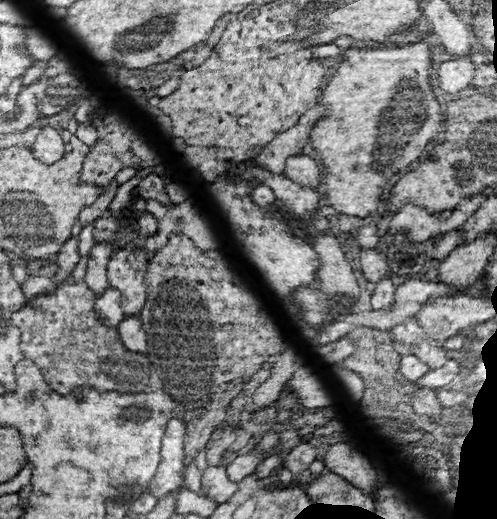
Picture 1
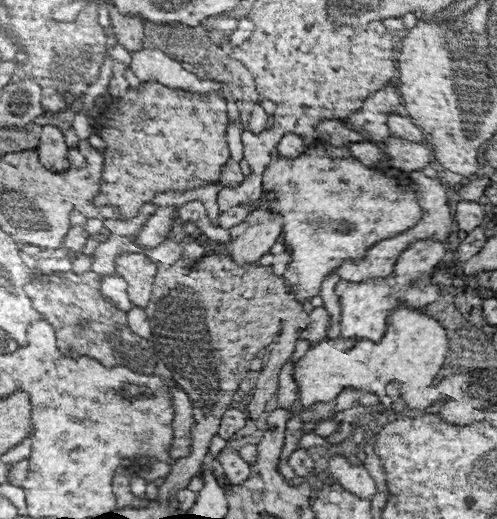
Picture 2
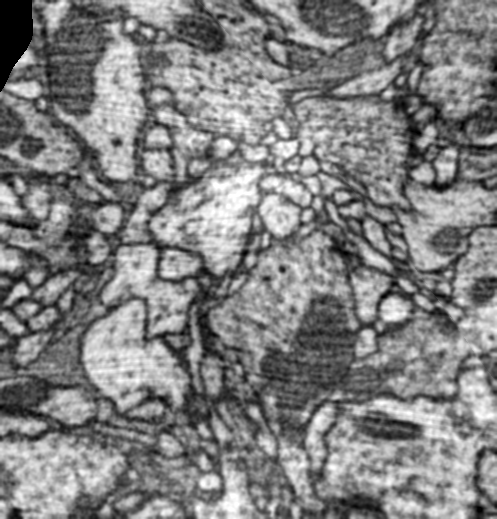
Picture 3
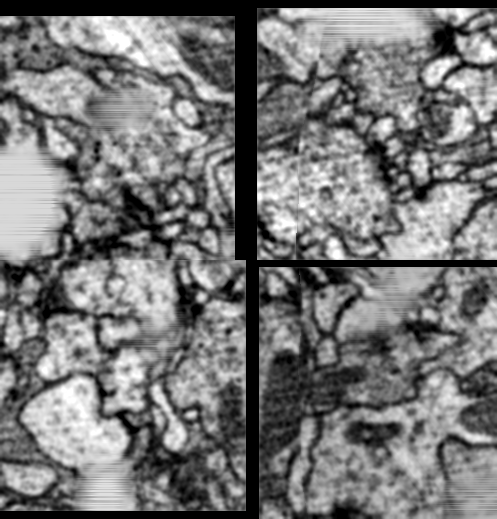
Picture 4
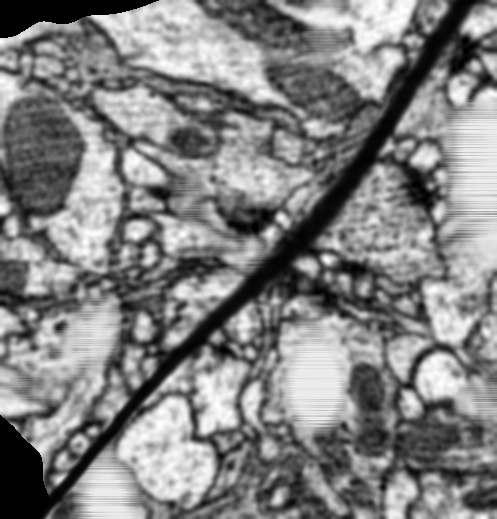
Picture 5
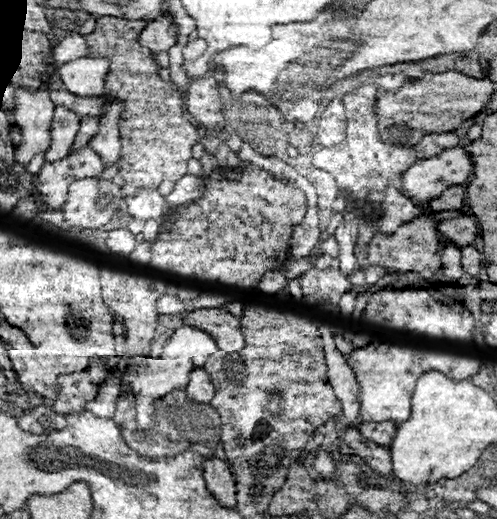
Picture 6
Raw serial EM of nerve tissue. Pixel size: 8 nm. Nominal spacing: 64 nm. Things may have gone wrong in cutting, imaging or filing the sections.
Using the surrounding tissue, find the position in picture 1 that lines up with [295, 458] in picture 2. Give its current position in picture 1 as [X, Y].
[291, 455]

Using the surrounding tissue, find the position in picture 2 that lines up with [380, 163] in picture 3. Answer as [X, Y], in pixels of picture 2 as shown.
[127, 170]

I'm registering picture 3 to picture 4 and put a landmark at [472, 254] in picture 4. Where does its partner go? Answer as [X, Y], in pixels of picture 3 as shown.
[485, 249]

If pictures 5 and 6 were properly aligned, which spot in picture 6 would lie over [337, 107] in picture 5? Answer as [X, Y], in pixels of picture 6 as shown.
[284, 96]

